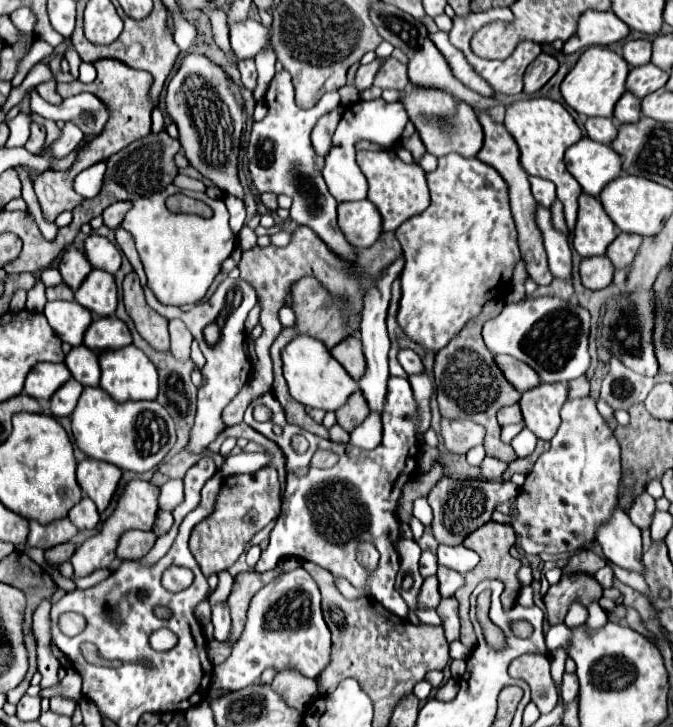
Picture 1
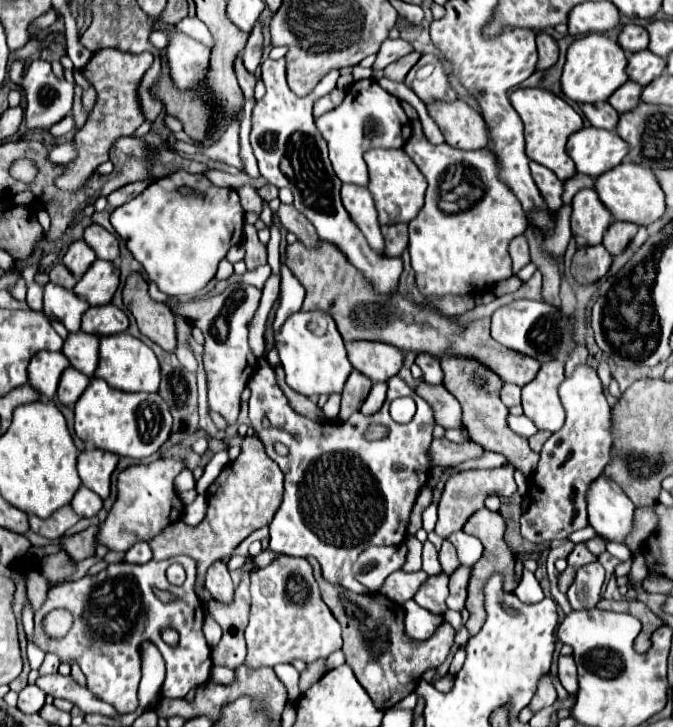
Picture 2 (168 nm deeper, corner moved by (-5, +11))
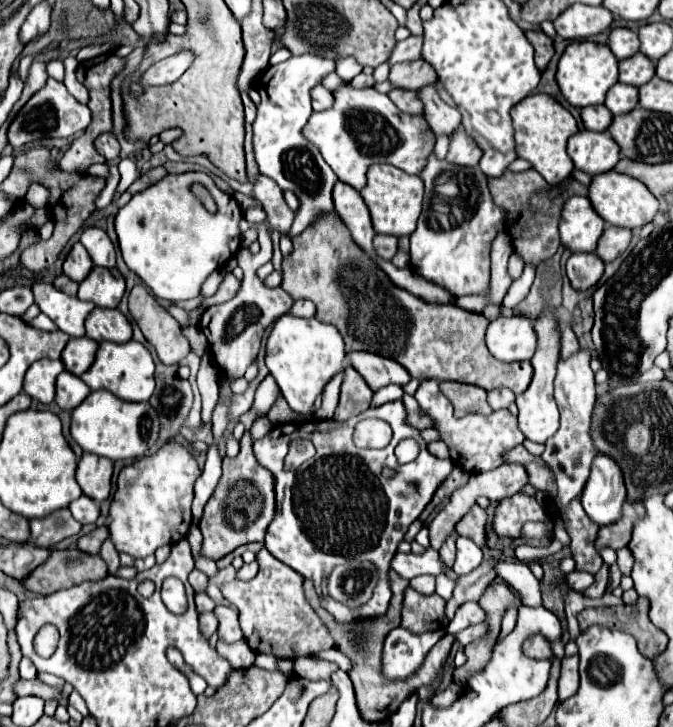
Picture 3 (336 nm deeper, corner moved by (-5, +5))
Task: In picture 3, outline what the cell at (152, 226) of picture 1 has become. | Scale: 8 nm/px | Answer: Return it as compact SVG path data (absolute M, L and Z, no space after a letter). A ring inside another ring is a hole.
M182 173L182 175L166 175L156 185L136 193L130 203L126 203L118 215L116 215L116 233L118 243L122 251L124 263L152 289L152 293L160 299L168 299L172 303L194 299L200 295L202 283L208 279L208 275L216 269L220 269L232 255L234 255L234 239L240 237L238 221L242 219L242 209L236 203L234 197L220 191L214 181L206 173ZM202 183L212 199L218 203L218 213L210 215L202 201L192 193L192 185Z

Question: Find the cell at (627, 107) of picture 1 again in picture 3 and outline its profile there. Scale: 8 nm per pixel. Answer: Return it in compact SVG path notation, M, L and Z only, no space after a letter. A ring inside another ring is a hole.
M616 83L614 87L610 87L604 105L612 111L612 115L628 113L638 105L638 89L634 85Z

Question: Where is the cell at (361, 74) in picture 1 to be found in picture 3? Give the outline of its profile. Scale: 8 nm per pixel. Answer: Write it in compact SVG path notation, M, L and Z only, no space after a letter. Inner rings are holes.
M412 35L412 37L404 39L404 41L398 41L394 51L392 51L392 57L390 57L388 65L420 59L420 51L422 51L422 37L414 37Z

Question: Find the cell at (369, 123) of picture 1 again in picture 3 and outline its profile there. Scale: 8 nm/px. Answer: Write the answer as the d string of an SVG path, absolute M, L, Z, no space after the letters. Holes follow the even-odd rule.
M344 83L342 87L338 87L338 91L334 91L334 105L328 111L314 111L310 115L306 127L302 129L302 135L318 147L324 161L332 167L338 179L352 185L356 191L360 191L366 185L366 171L374 163L390 163L406 173L418 175L426 167L426 159L434 151L436 143L436 137L430 131L424 115L406 115L398 111L398 107L390 101L388 95L378 93L374 87L356 89L350 83Z

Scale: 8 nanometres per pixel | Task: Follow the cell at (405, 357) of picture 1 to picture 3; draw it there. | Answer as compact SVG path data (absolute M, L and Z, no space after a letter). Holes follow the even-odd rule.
M434 379L422 381L414 397L416 397L420 409L424 411L424 415L428 415L434 421L432 427L438 431L440 441L444 441L450 447L452 463L470 475L500 467L504 463L504 453L514 449L516 445L520 445L526 439L522 435L522 431L518 429L516 417L508 409L498 409L498 411L492 411L490 415L466 415L464 419L454 419L452 405L440 393L438 381L434 381Z

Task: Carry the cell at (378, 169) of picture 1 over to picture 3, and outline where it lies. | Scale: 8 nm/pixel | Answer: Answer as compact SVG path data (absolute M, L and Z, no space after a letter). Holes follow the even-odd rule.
M374 165L368 169L368 185L360 191L360 195L370 209L370 217L376 233L402 237L402 235L410 235L416 229L416 221L422 211L422 195L424 195L424 183L420 177L408 175L394 165Z

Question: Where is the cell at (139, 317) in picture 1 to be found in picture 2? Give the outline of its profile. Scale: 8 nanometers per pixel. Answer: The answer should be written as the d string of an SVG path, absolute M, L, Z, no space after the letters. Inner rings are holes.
M140 271L128 275L124 285L124 305L134 315L142 335L158 343L164 351L176 349L174 315L164 303L156 303L148 295L148 283Z

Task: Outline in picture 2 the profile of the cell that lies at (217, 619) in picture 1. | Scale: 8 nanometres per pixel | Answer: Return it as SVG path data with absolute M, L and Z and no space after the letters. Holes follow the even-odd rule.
M214 563L206 573L206 589L212 593L212 597L222 603L230 603L234 599L234 585L230 579L230 573L226 569L226 563Z

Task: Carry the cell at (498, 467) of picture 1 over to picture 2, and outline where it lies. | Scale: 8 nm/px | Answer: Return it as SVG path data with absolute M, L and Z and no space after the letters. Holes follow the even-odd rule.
M434 439L430 445L430 463L432 467L456 467L468 459L478 459L486 453L486 449L482 449L482 445L468 441L464 445L452 443L448 439Z

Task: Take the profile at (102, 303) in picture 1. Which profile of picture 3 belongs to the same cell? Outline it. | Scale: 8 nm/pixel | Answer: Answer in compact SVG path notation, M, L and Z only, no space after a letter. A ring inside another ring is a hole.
M94 267L90 275L80 283L78 299L92 301L98 307L118 307L124 289L124 277L120 271Z

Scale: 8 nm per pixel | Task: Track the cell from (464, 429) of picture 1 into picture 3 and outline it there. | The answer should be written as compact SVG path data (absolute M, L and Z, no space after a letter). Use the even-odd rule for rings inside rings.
M404 395L402 397L402 403L406 407L406 419L410 419L412 427L418 427L418 429L426 429L426 427L432 427L432 419L428 419L426 415L422 415L416 399L412 395Z

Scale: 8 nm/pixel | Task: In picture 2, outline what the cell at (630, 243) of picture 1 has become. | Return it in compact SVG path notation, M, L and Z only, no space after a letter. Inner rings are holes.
M614 221L610 225L610 229L604 235L604 247L608 249L610 255L620 255L624 253L624 249L628 247L628 243L632 241L632 237L636 235L638 225L634 223L624 223L624 221Z

